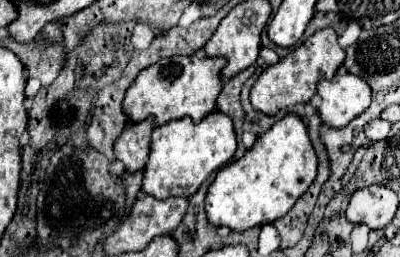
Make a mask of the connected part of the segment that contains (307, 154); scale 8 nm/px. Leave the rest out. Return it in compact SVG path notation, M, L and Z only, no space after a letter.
M287 114L271 126L243 158L221 168L207 190L205 214L213 226L227 226L245 232L255 226L271 224L285 216L317 174L317 156L309 142L307 128L299 116Z

